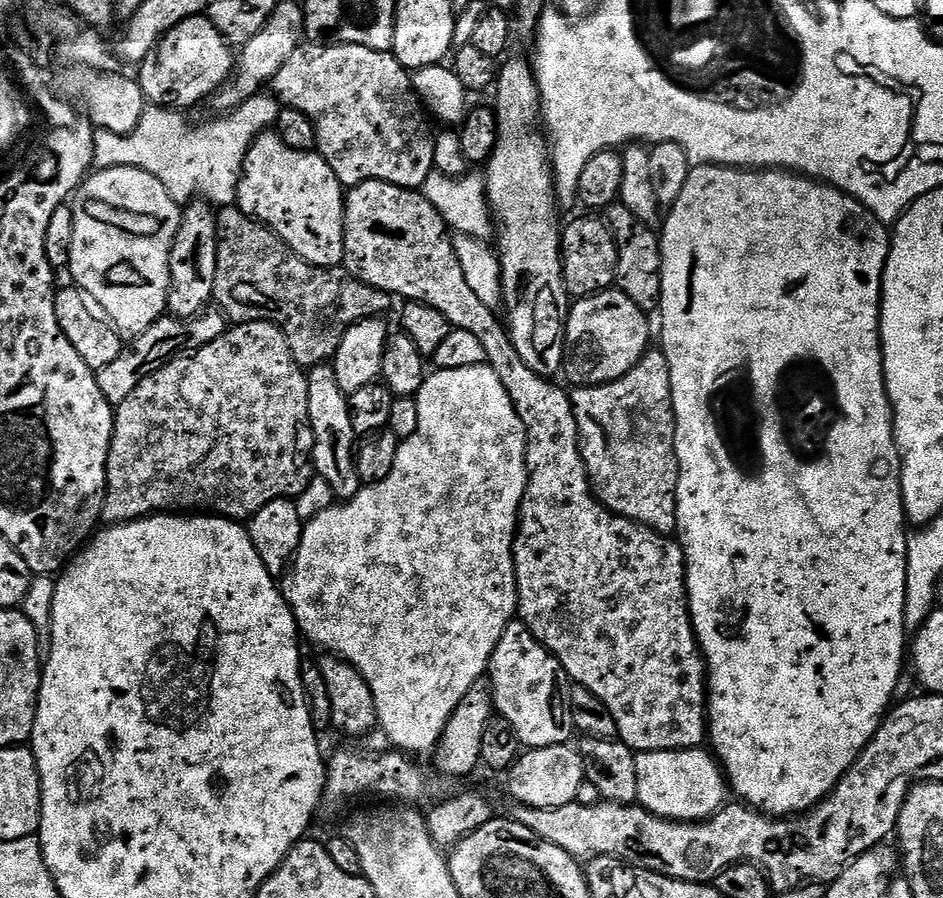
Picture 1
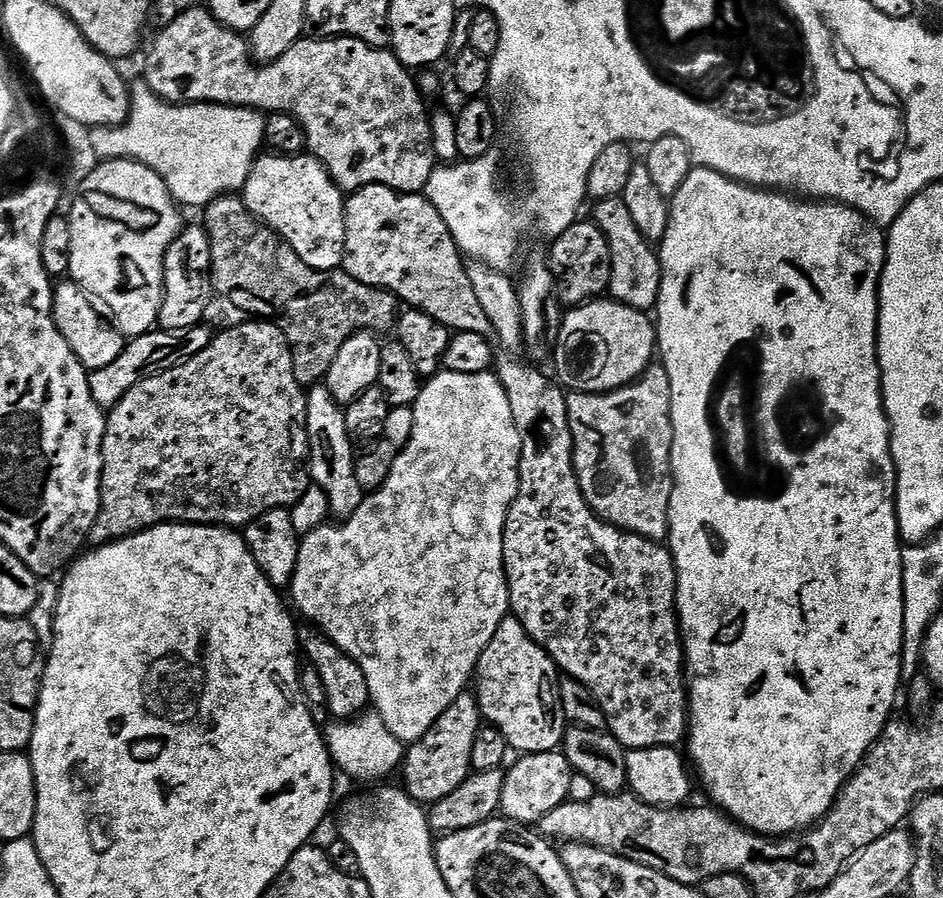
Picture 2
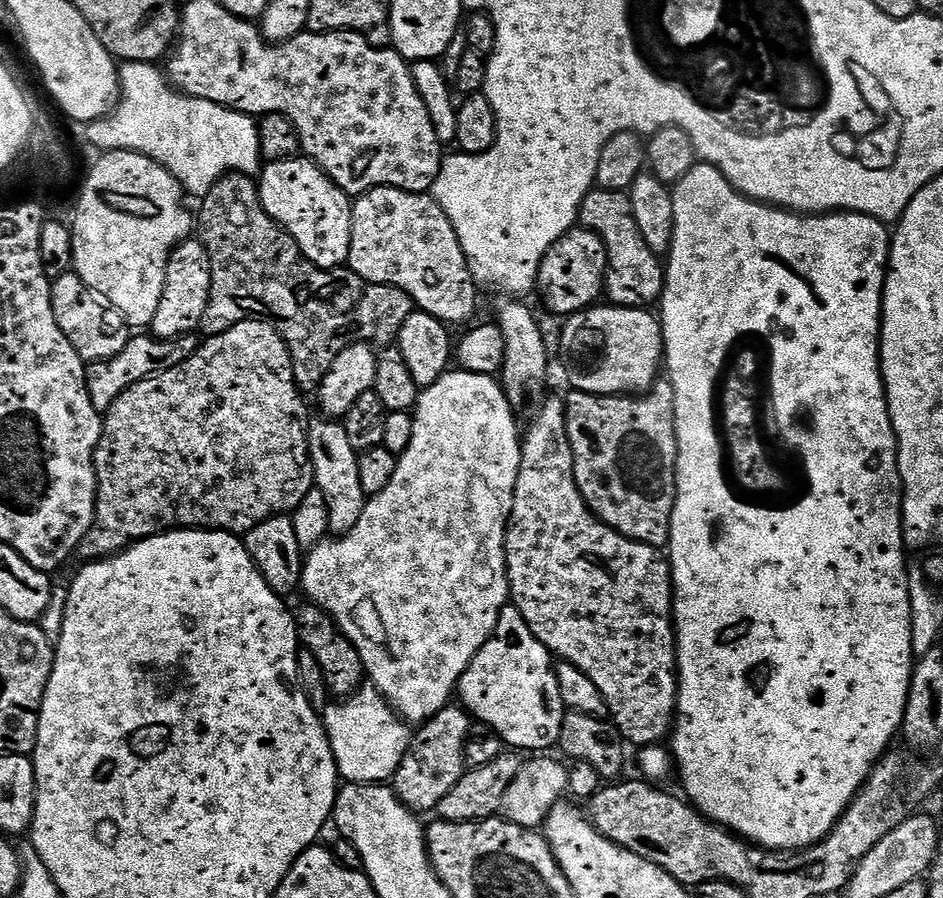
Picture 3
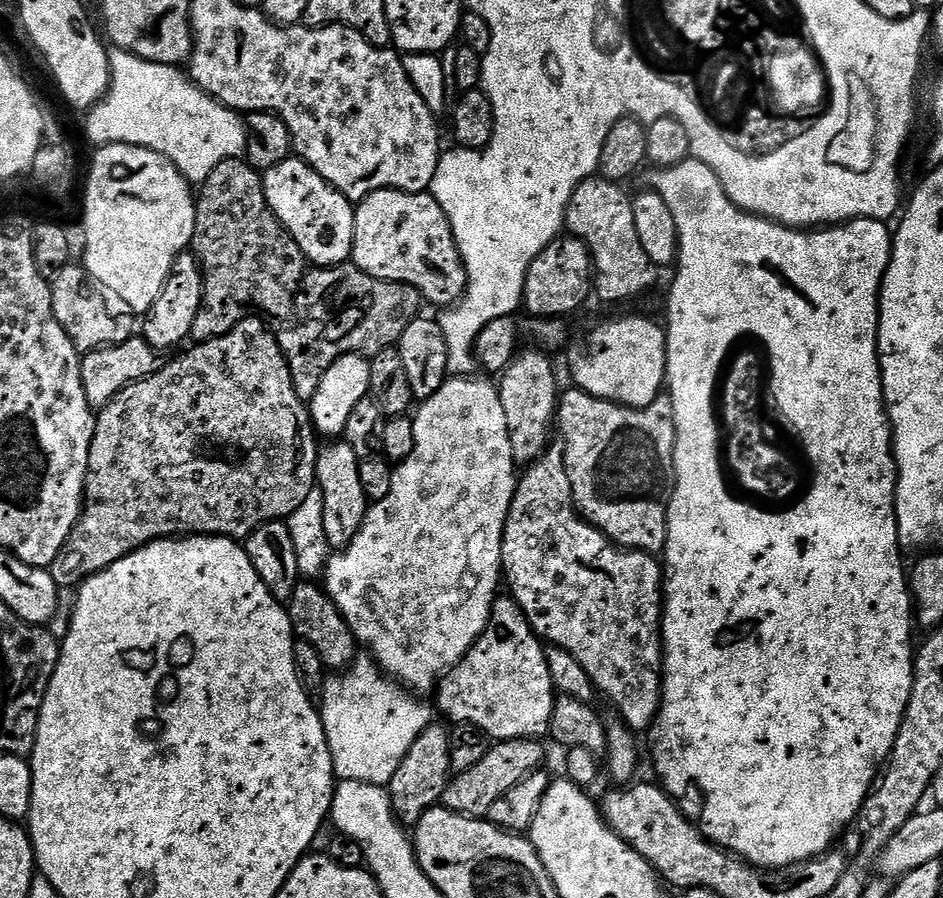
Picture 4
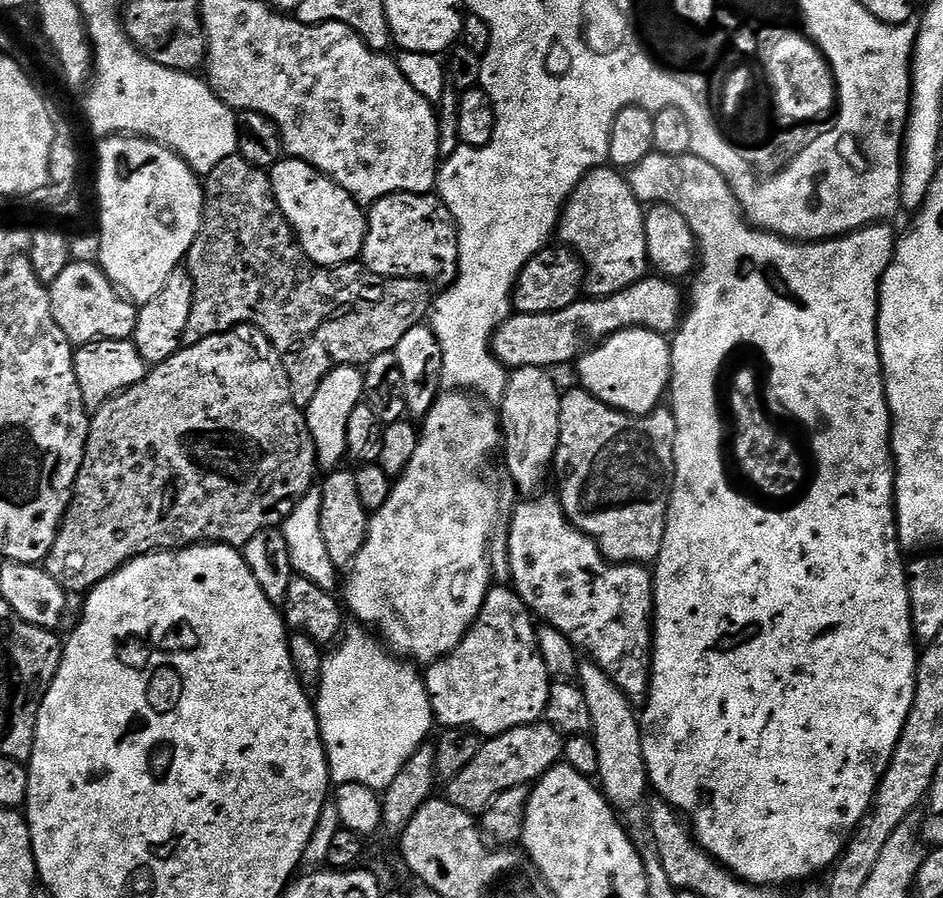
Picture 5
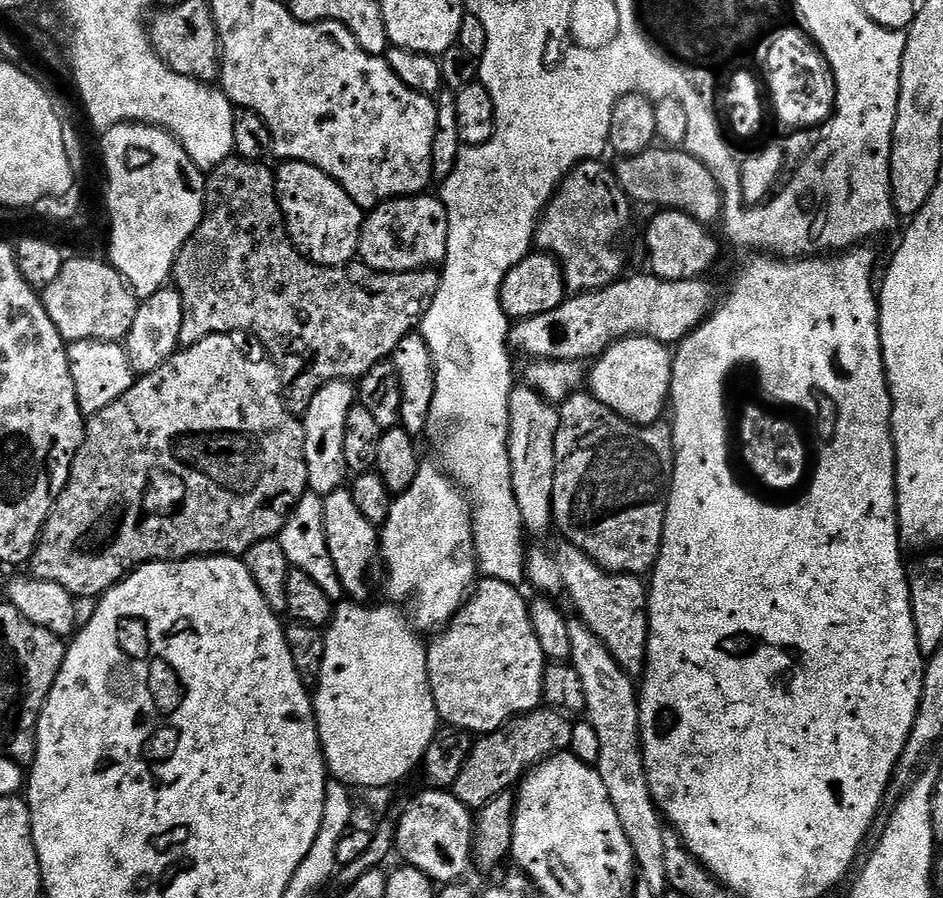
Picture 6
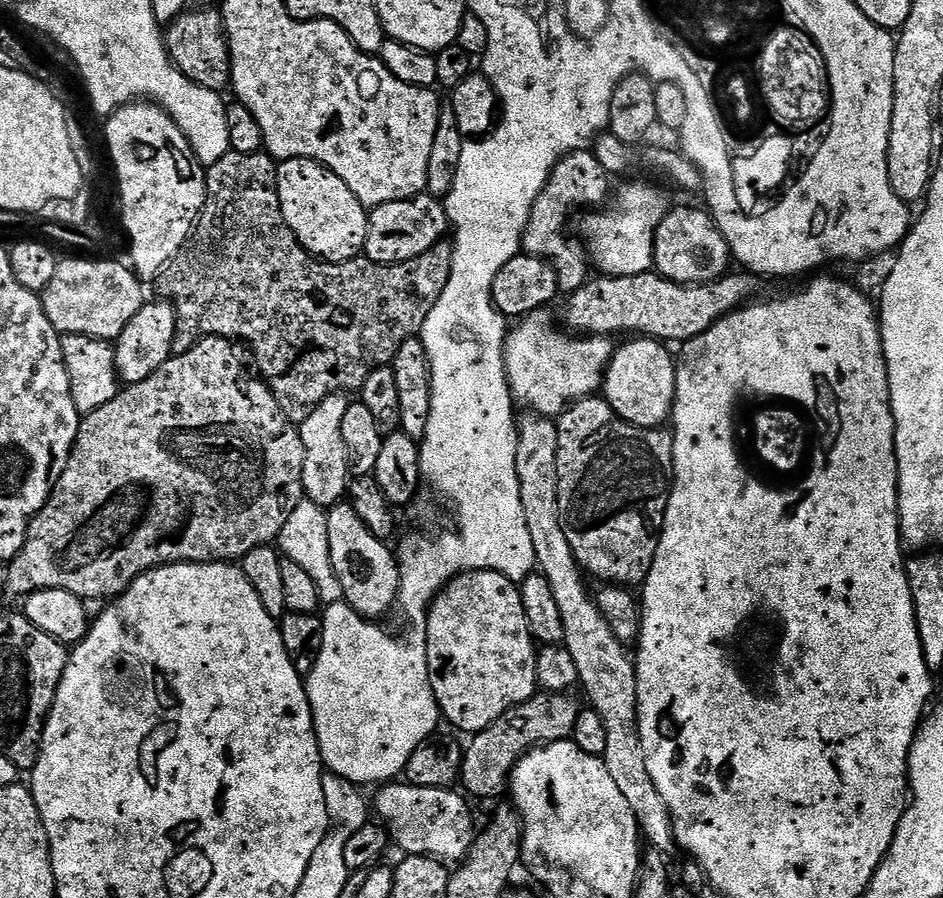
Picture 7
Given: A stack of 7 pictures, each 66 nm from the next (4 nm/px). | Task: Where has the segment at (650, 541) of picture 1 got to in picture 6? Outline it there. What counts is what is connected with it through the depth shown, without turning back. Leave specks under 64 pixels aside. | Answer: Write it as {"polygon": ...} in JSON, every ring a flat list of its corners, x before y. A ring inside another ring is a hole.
{"polygon":[[428,195,402,196,398,200,387,200,386,203,379,204,365,215,364,229,360,235,360,250,358,253,359,259,364,265,368,268,373,268,375,272,417,272,419,268,435,269,437,266,443,265,445,258,448,257,448,210,445,208,444,201,439,195],[564,542,561,545,561,548,556,548,553,552,548,548,529,547,527,549,527,583,541,588,544,591,541,593,544,594,556,594,552,592,561,588,568,595,573,610,580,615,577,616,579,623,587,626,604,643,606,650,610,650,610,654,616,659,618,666,622,666,625,674,633,678,639,677,644,671,648,658,648,588,645,581,638,576,625,576,623,572,607,572,572,544]]}

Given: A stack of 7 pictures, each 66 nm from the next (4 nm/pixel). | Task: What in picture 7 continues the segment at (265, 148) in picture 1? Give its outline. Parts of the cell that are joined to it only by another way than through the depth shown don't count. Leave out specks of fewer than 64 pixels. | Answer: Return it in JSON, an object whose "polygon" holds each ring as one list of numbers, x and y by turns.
{"polygon":[[281,160,276,170,276,193,286,226,294,230,298,242,311,256,330,264,344,264,363,253,369,209,354,198,350,186,338,174,323,168,317,160]]}

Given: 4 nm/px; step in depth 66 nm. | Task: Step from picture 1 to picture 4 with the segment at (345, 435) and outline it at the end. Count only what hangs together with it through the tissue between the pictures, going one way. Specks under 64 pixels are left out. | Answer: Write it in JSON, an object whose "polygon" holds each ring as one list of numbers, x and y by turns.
{"polygon":[[328,442,319,449,316,457,316,482,322,490,322,523,326,526,328,547,343,550,356,537,368,513,370,501,362,490,362,481,358,474,361,460,354,450,343,442]]}

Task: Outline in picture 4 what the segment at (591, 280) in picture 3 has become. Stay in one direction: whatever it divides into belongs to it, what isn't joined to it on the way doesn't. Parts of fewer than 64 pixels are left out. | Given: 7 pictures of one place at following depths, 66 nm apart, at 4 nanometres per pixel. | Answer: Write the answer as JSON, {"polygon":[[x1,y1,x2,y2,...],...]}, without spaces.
{"polygon":[[561,235,530,266,526,274,524,287,523,307,528,308,529,317,532,318,568,318,571,312,576,312,588,296,594,292,594,269,592,255,587,246,574,235]]}

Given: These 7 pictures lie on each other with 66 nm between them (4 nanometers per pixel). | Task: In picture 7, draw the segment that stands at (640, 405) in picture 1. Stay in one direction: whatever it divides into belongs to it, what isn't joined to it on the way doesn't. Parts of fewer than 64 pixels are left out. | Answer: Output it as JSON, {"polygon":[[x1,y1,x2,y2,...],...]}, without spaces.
{"polygon":[[599,395,577,400,558,417,556,429,558,514,562,518,562,530,566,530,566,542,570,542,570,550,574,550,574,558,589,577,597,576,605,585,643,585,658,550,668,495,672,492,672,432,664,432,663,427,635,428,616,415,608,401]]}

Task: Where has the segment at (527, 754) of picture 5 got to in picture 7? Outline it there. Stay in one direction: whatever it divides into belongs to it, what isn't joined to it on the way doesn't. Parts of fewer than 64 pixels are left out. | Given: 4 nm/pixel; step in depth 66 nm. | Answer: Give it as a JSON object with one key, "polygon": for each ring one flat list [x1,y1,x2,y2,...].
{"polygon":[[562,692,531,696,526,702,506,710,506,714,502,714,502,718,498,718,486,730,475,733,464,748,459,787,473,801,492,800,503,788,505,791,509,787,514,766,526,753,541,748,543,744,571,740,572,727,574,722,578,722,578,714,582,710,582,704,574,697]]}

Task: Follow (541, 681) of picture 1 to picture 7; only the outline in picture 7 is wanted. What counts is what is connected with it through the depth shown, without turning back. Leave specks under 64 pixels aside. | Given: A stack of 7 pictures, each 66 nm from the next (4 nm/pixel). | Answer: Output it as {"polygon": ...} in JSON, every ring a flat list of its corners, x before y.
{"polygon":[[462,572,455,580,450,580,444,585,440,595,432,601,432,606,426,615,428,617,428,677,430,678,430,686,434,690,434,698,440,707,441,717,447,723,449,720,454,727,461,728,462,731,468,732,467,734,475,734,486,730,494,721,502,718,502,714,506,714,506,710,510,710,514,706,526,702,531,696,537,695,536,653,538,645,532,639,532,631,526,622,526,610,522,606,520,589,511,580,507,580,506,577,497,572]]}

